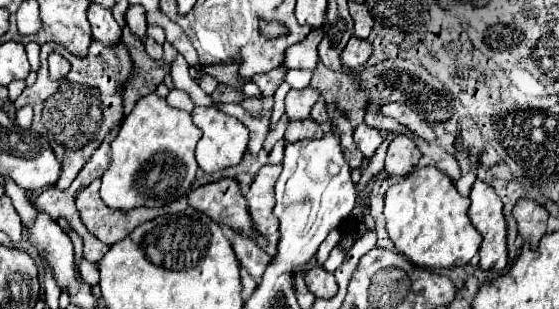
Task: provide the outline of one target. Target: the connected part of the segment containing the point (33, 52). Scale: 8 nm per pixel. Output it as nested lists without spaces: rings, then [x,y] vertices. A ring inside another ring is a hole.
[[[31,42],[31,44],[25,46],[25,50],[27,50],[27,56],[29,56],[33,72],[37,72],[39,70],[39,52],[41,52],[41,46],[35,44],[35,42]]]

